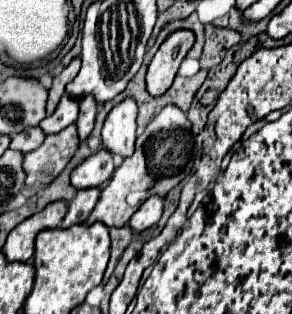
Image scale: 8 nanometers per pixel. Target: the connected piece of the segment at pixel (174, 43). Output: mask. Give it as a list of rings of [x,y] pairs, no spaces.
[[[187,29],[175,31],[173,35],[169,35],[165,39],[165,43],[159,47],[159,51],[155,53],[155,57],[147,69],[149,95],[159,97],[171,87],[171,83],[177,75],[177,69],[179,69],[181,61],[185,59],[187,51],[193,47],[193,43],[195,43],[193,33]]]

